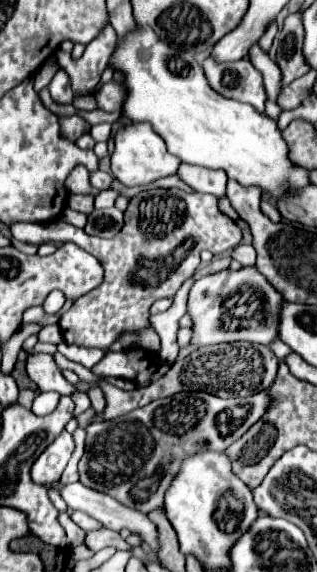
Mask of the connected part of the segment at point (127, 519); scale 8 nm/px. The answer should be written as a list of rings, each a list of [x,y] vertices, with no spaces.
[[[55,481],[55,483],[49,483],[47,489],[57,489],[57,491],[61,493],[61,499],[67,503],[67,509],[69,509],[69,511],[73,511],[73,509],[85,511],[85,513],[89,513],[91,517],[95,517],[101,525],[105,525],[105,527],[109,527],[109,529],[113,529],[113,531],[121,531],[121,529],[125,527],[125,529],[129,529],[131,533],[137,533],[137,535],[149,545],[149,549],[151,549],[153,553],[159,551],[157,527],[155,527],[155,523],[151,523],[151,519],[149,519],[145,513],[135,511],[135,509],[127,509],[127,507],[123,507],[119,501],[115,501],[113,497],[109,497],[109,495],[101,493],[101,491],[89,489],[89,487],[81,485],[79,481],[77,481],[77,483],[67,483],[67,485],[63,485],[61,481]]]

